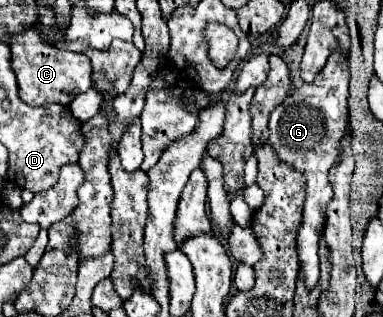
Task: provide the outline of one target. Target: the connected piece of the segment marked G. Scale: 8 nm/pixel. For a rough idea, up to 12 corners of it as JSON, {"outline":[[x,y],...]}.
{"outline":[[348,55],[270,115],[268,143],[308,179],[298,257],[308,289],[348,129]]}

